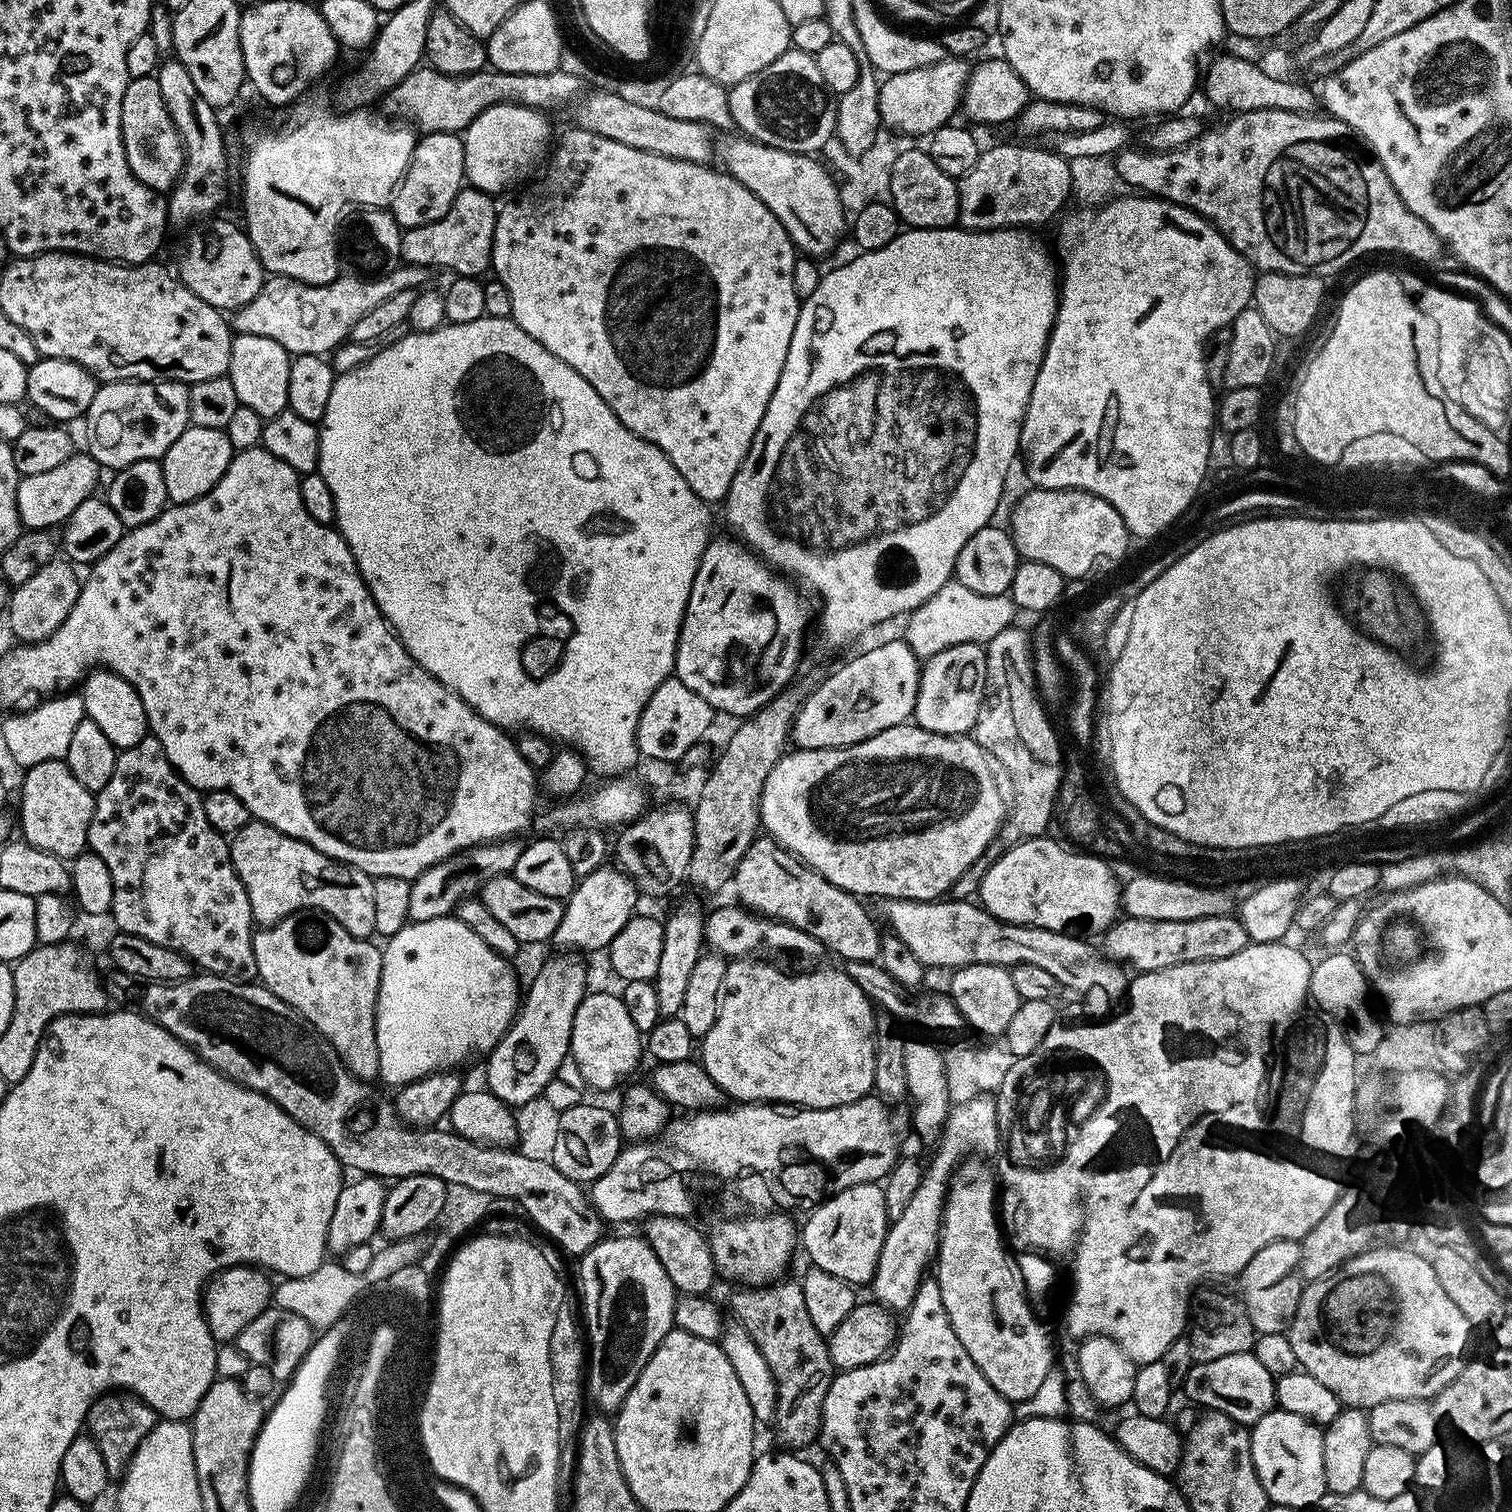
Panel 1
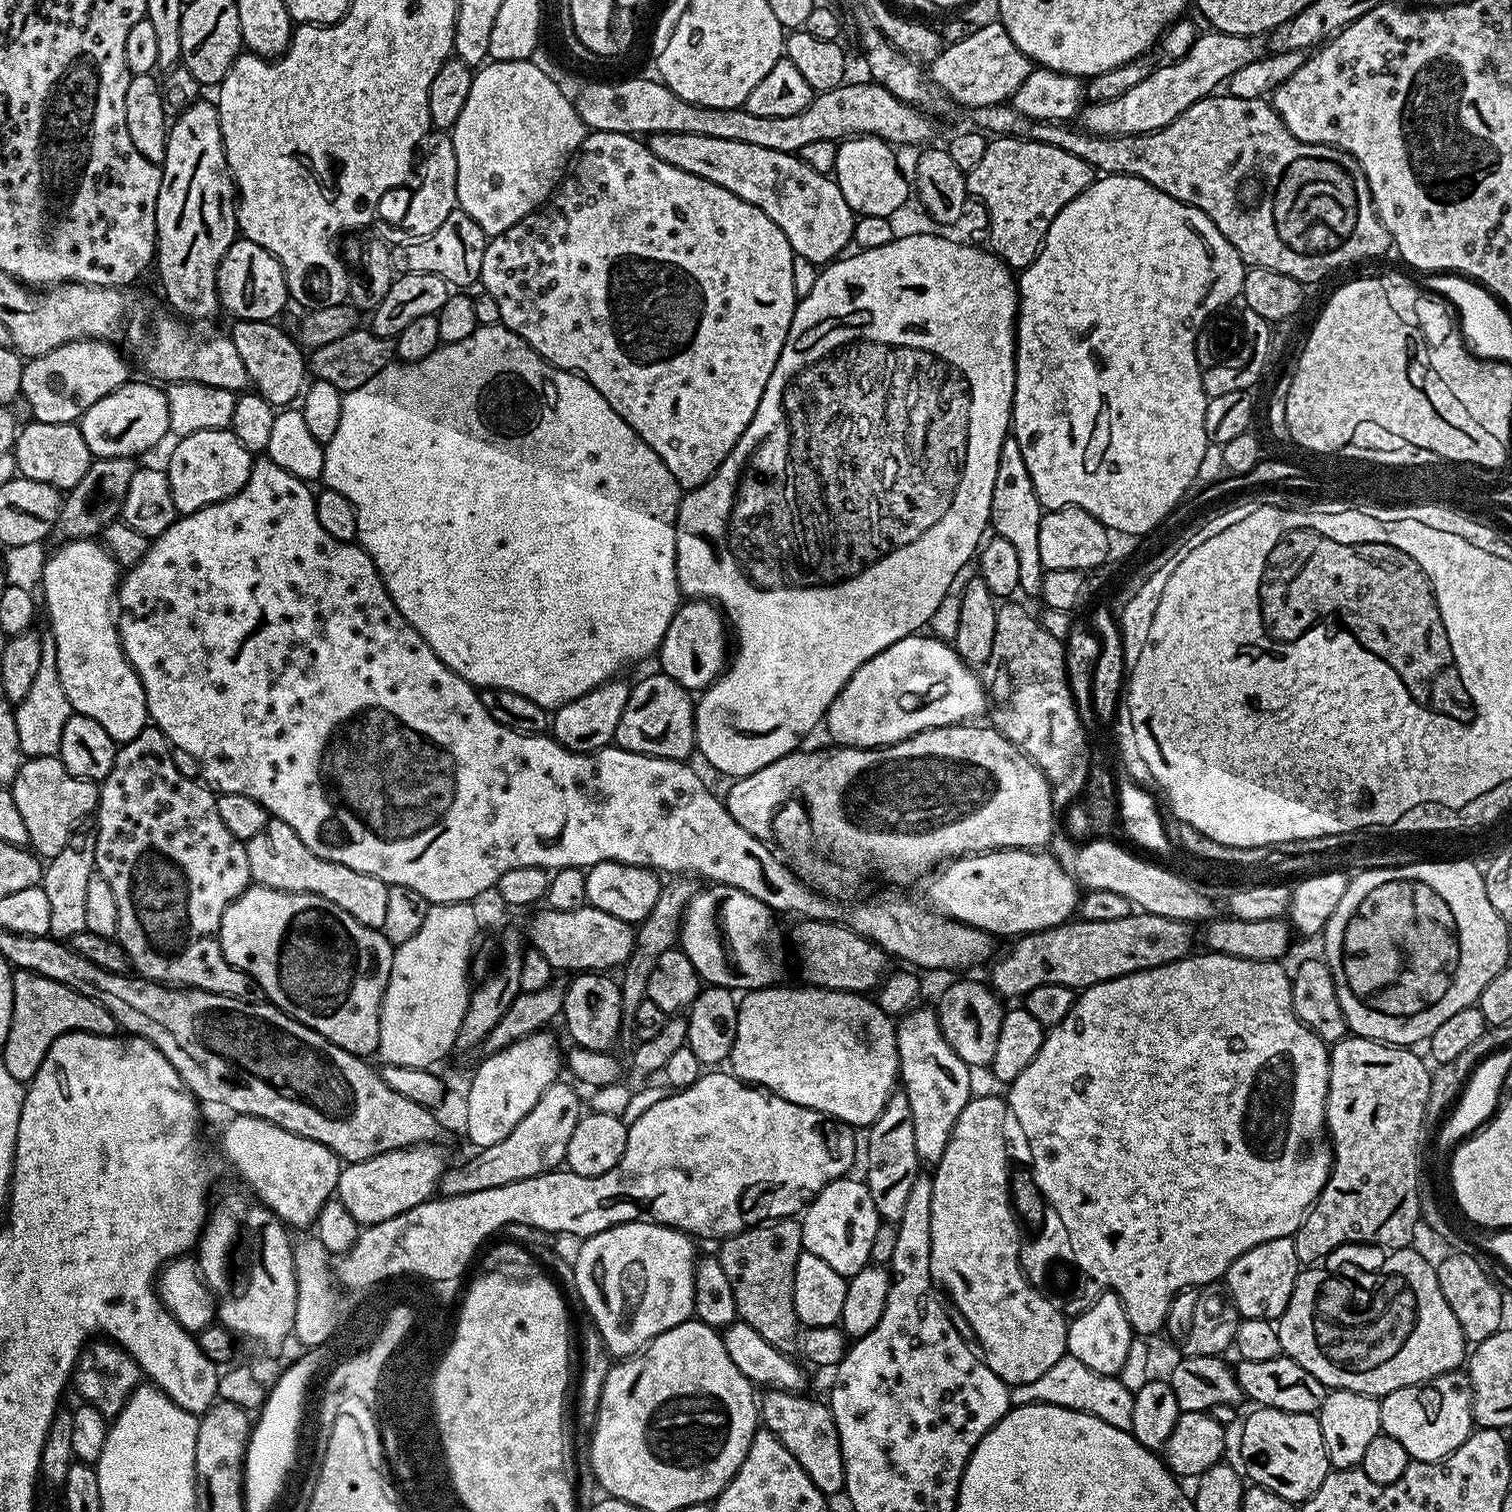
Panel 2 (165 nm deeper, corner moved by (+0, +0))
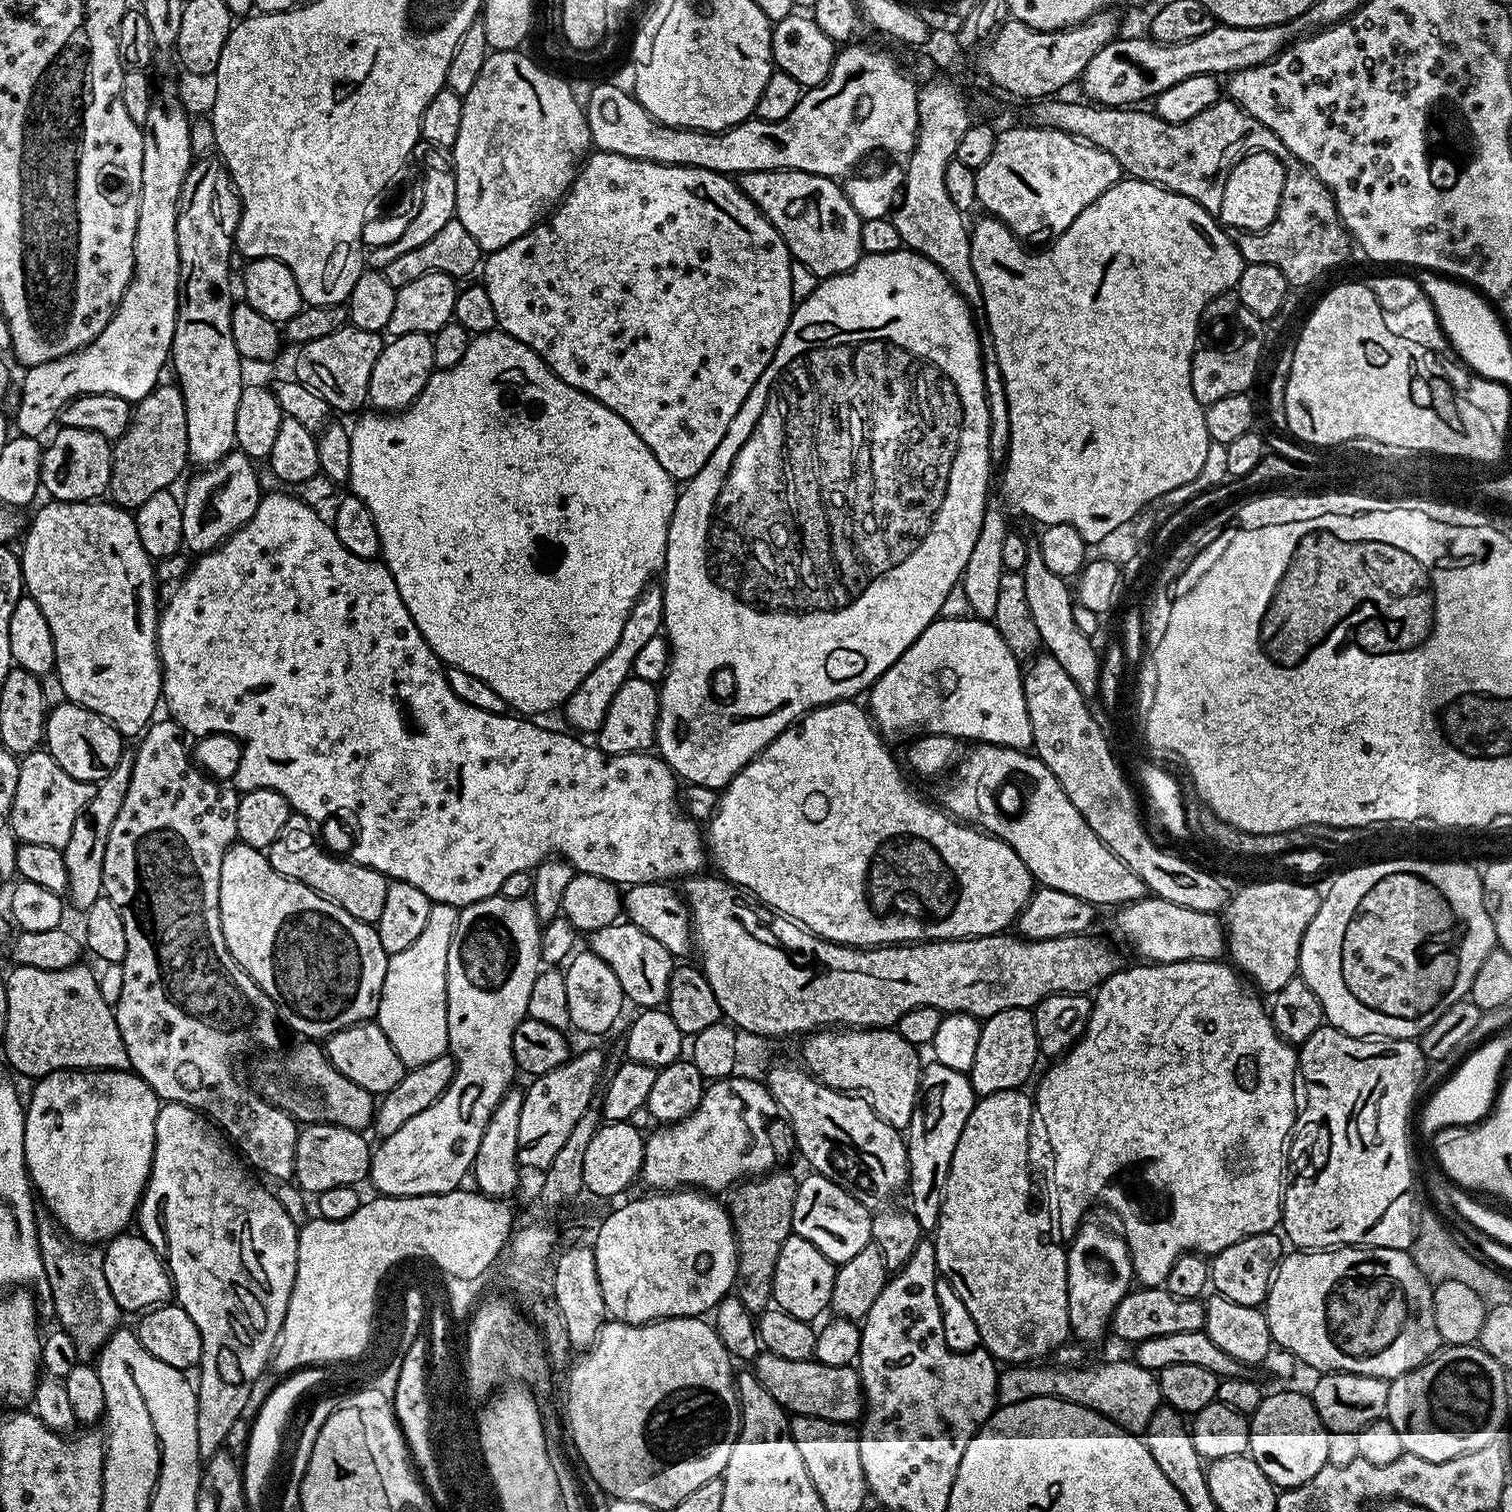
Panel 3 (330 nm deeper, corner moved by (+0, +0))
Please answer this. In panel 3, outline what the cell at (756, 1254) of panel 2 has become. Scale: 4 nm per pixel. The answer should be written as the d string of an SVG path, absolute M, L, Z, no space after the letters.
M780 1171L745 1179L727 1193L726 1207L732 1217L732 1233L736 1235L734 1295L751 1314L759 1314L773 1303L774 1266L786 1238L793 1235L792 1211L798 1194L798 1180L790 1173Z

